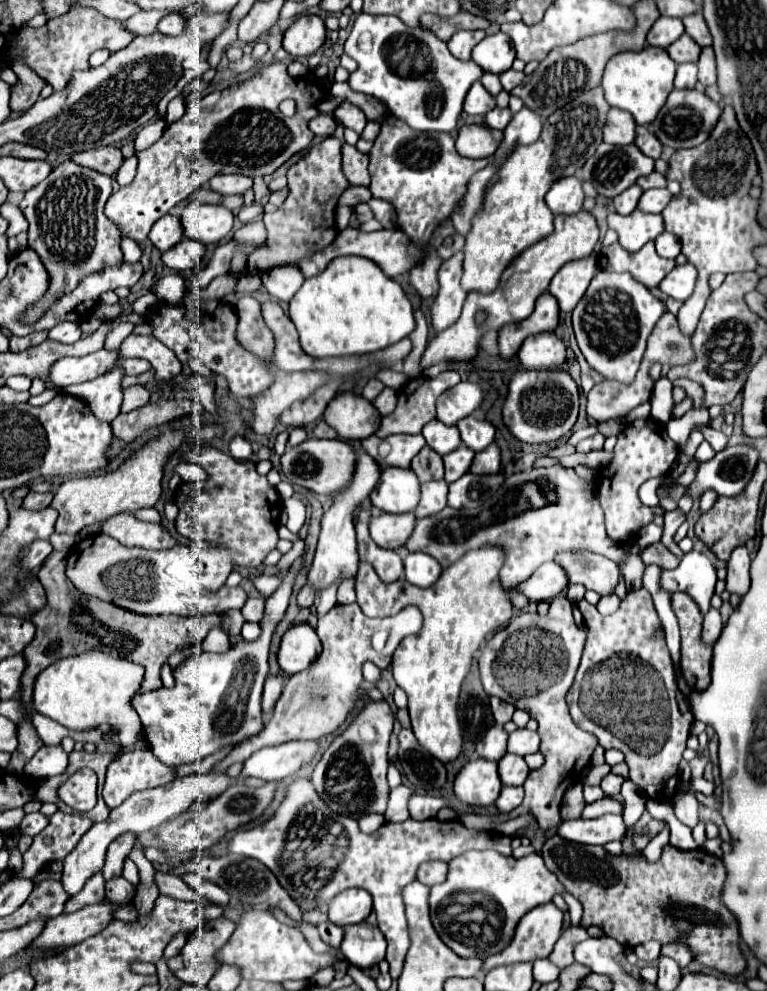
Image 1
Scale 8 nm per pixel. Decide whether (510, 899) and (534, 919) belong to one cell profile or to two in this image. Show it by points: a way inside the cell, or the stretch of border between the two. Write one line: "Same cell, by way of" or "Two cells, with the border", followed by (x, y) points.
Two cells, with the border (485, 960), (492, 955), (500, 953), (510, 944), (520, 919), (530, 909), (552, 902)

